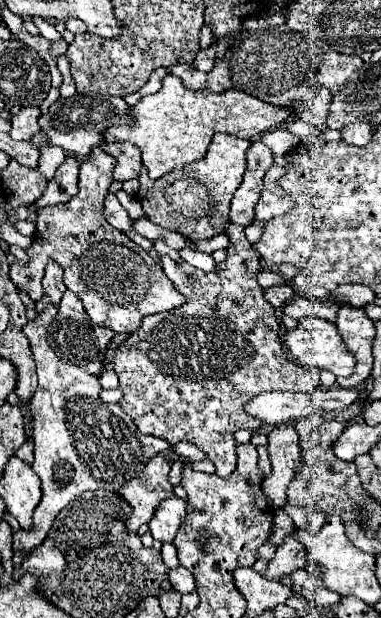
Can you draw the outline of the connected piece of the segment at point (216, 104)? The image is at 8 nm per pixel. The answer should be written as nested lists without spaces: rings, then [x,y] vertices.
[[[169,74],[163,78],[161,90],[157,94],[145,96],[137,106],[129,110],[129,114],[135,120],[133,126],[109,126],[107,134],[119,142],[135,144],[143,154],[143,164],[147,166],[149,176],[157,180],[173,168],[181,168],[203,158],[215,132],[221,130],[241,138],[253,138],[267,128],[275,128],[285,122],[291,110],[275,108],[241,90],[225,90],[221,94],[207,90],[191,92],[183,86],[183,82],[179,82],[179,78]]]

